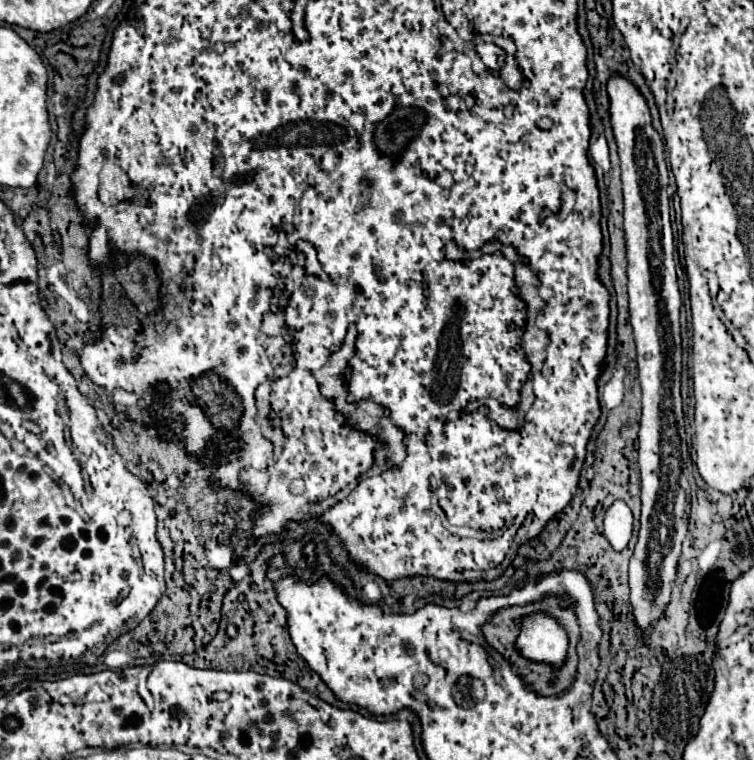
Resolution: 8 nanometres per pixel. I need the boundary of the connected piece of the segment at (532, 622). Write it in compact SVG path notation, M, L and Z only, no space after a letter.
M533 611L521 617L521 631L515 639L515 649L521 657L535 663L547 663L561 669L567 659L569 637L565 627L545 611Z

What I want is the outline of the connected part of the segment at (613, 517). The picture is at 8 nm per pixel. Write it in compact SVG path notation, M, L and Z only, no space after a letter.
M615 501L607 511L603 519L603 535L611 543L615 551L623 551L631 539L633 531L633 513L623 501Z

